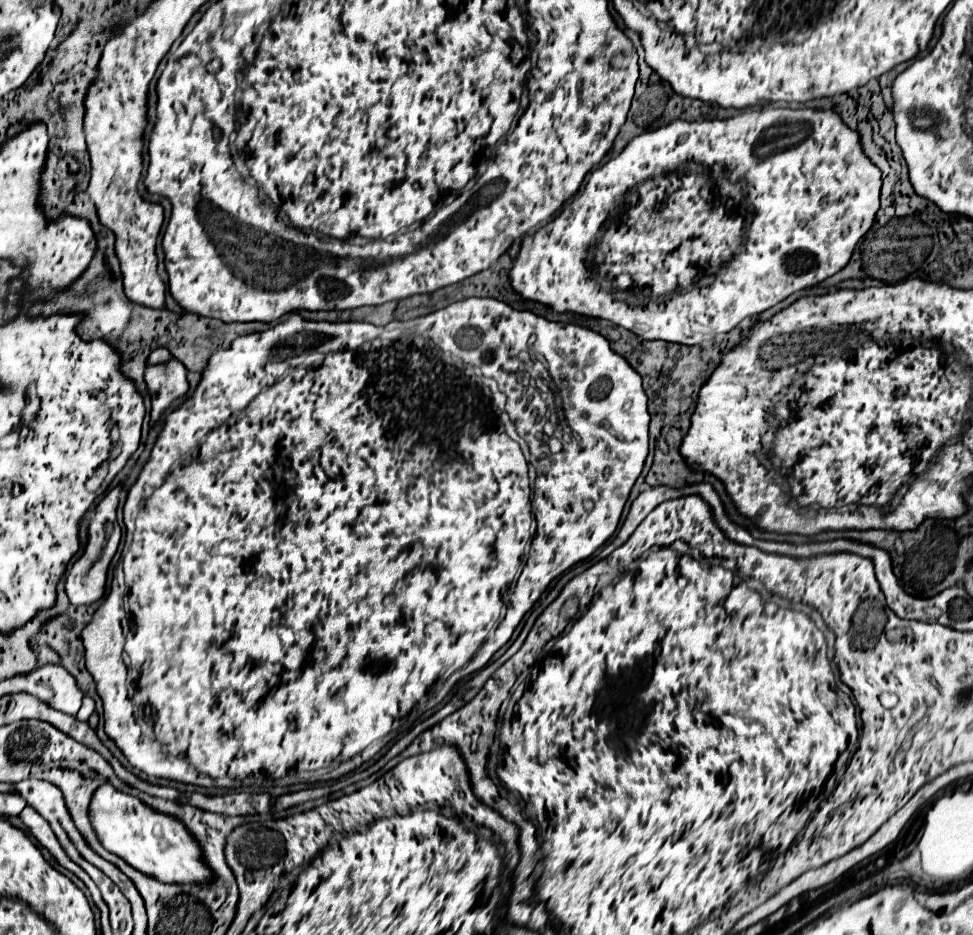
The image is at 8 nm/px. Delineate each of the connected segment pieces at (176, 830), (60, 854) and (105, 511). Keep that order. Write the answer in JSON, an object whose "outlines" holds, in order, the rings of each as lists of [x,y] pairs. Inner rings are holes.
{"outlines":[[[[103,784],[93,792],[89,808],[91,826],[109,852],[117,854],[135,870],[145,876],[155,876],[163,884],[209,884],[211,870],[203,860],[201,846],[187,832],[183,820],[155,812],[155,808],[143,804],[139,798],[115,790],[111,784]]],[[[25,808],[25,810],[21,812],[21,820],[23,820],[23,824],[29,828],[29,832],[51,852],[51,856],[53,856],[63,868],[71,870],[71,860],[69,860],[69,856],[63,852],[63,848],[59,846],[59,842],[57,842],[55,834],[51,832],[47,820],[43,820],[43,818],[41,818],[35,810],[31,810],[31,808]]],[[[121,484],[113,488],[97,506],[97,512],[93,520],[89,522],[88,540],[84,547],[83,554],[77,559],[71,568],[67,570],[65,590],[73,606],[91,606],[93,602],[101,600],[105,594],[105,582],[107,582],[107,568],[111,558],[117,552],[122,538],[121,526],[117,522],[117,504],[123,488]],[[91,534],[91,536],[89,536]]]]}

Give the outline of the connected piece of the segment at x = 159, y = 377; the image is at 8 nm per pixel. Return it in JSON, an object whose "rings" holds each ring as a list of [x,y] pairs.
{"rings":[[[171,360],[167,364],[149,366],[145,372],[147,388],[153,396],[153,408],[151,408],[151,422],[155,424],[161,414],[183,394],[189,390],[187,370],[179,360]]]}

